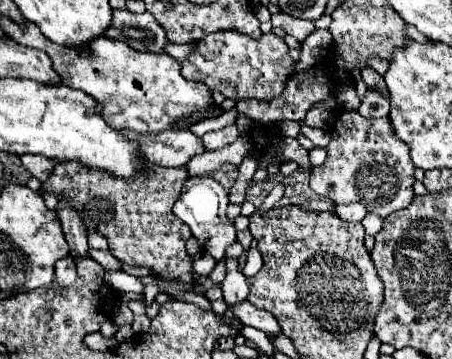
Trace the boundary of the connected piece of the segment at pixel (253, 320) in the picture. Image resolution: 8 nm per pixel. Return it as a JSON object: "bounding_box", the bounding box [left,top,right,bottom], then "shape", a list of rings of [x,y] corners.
{"bounding_box":[231,301,283,335],"shape":[[[243,301],[243,303],[237,303],[231,307],[231,311],[235,313],[235,317],[243,323],[243,325],[249,325],[249,327],[255,327],[259,331],[265,331],[265,333],[273,333],[273,335],[279,335],[283,333],[277,319],[269,313],[269,311],[263,311],[263,309],[255,309],[249,301]]]}

